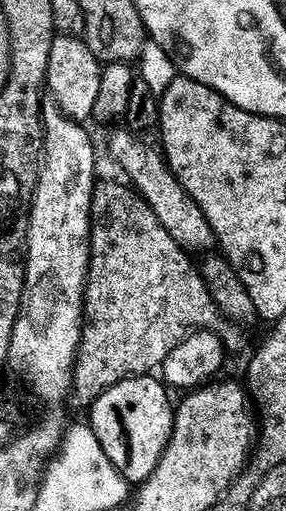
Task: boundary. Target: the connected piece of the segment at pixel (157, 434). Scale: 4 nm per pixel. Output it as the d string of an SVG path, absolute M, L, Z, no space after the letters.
M156 376L132 377L108 389L91 406L93 434L99 439L107 459L111 459L113 466L130 483L148 481L159 467L165 448L169 446L175 405L169 402L168 392L170 390Z

